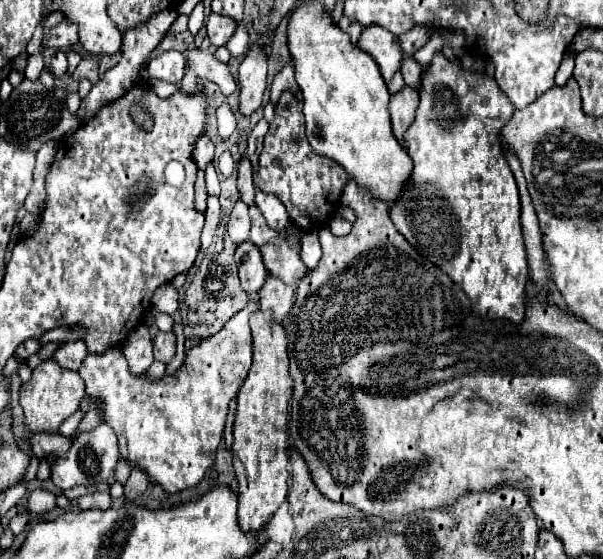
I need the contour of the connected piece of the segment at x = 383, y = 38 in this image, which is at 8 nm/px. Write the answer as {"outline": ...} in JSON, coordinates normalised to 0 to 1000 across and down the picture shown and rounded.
{"outline":[[[612,47],[602,54],[592,82],[625,111],[638,147],[645,150],[668,111],[668,93],[658,64],[645,54],[635,54],[632,47]]]}

